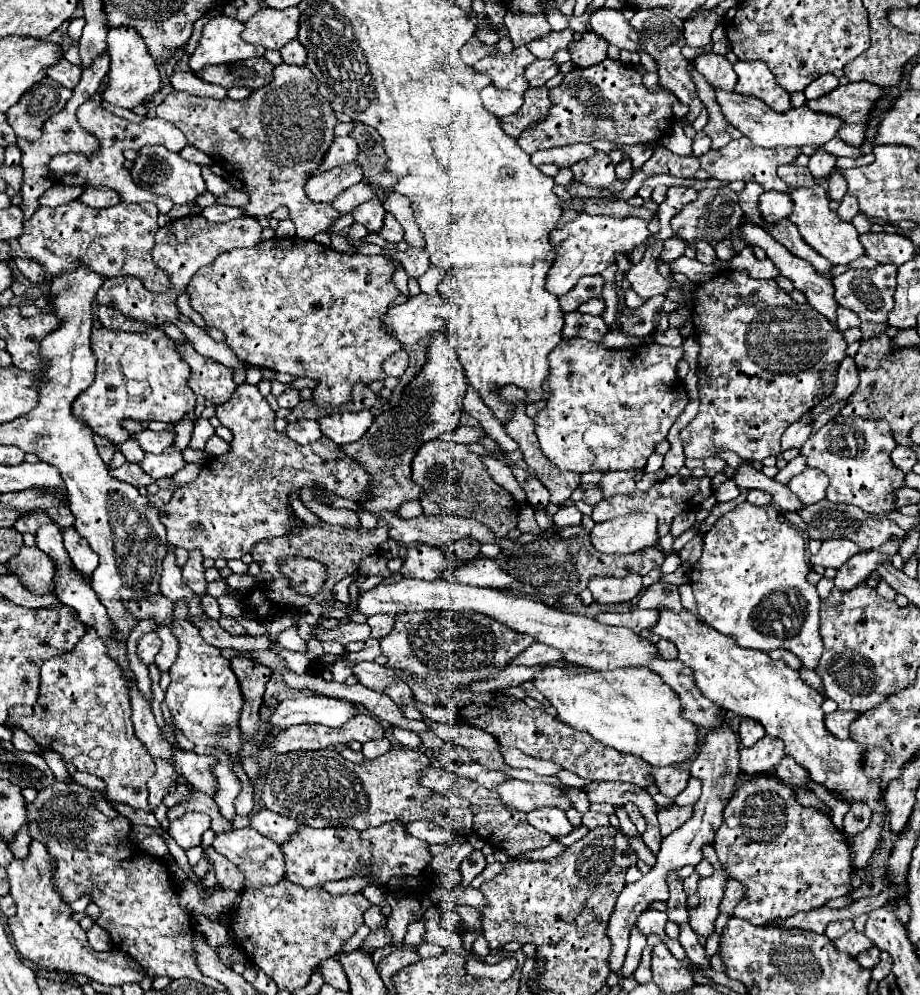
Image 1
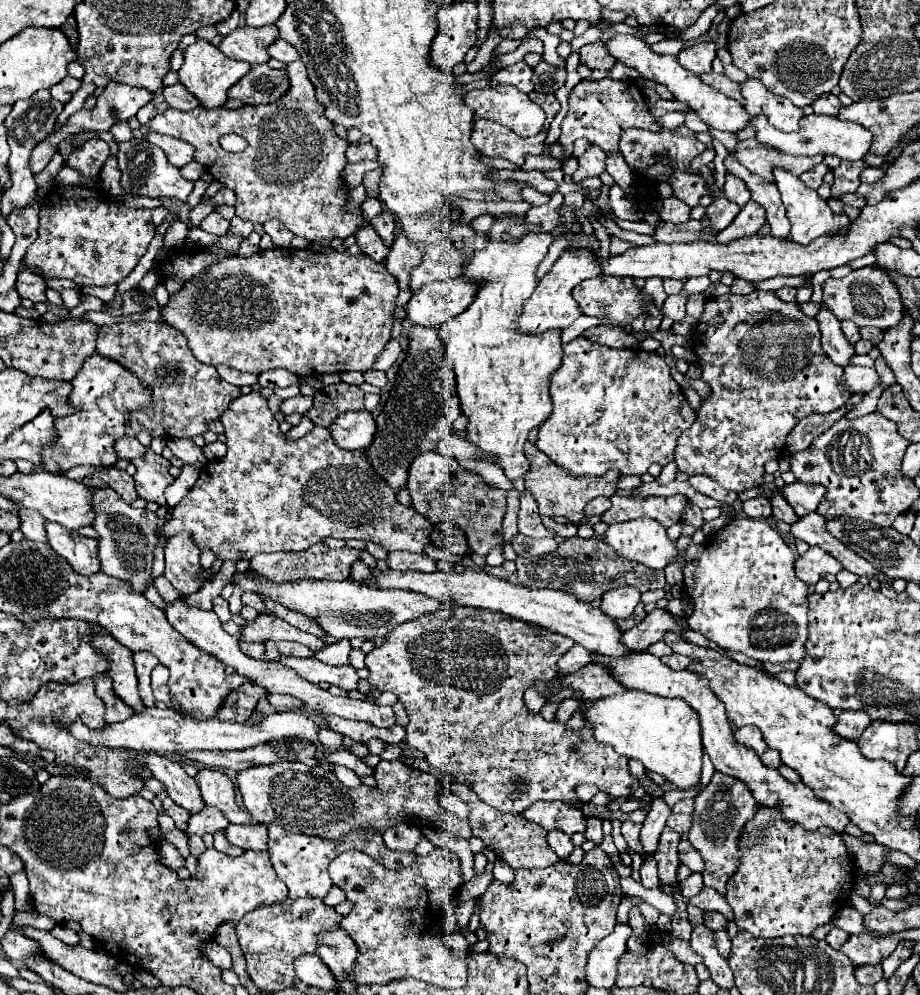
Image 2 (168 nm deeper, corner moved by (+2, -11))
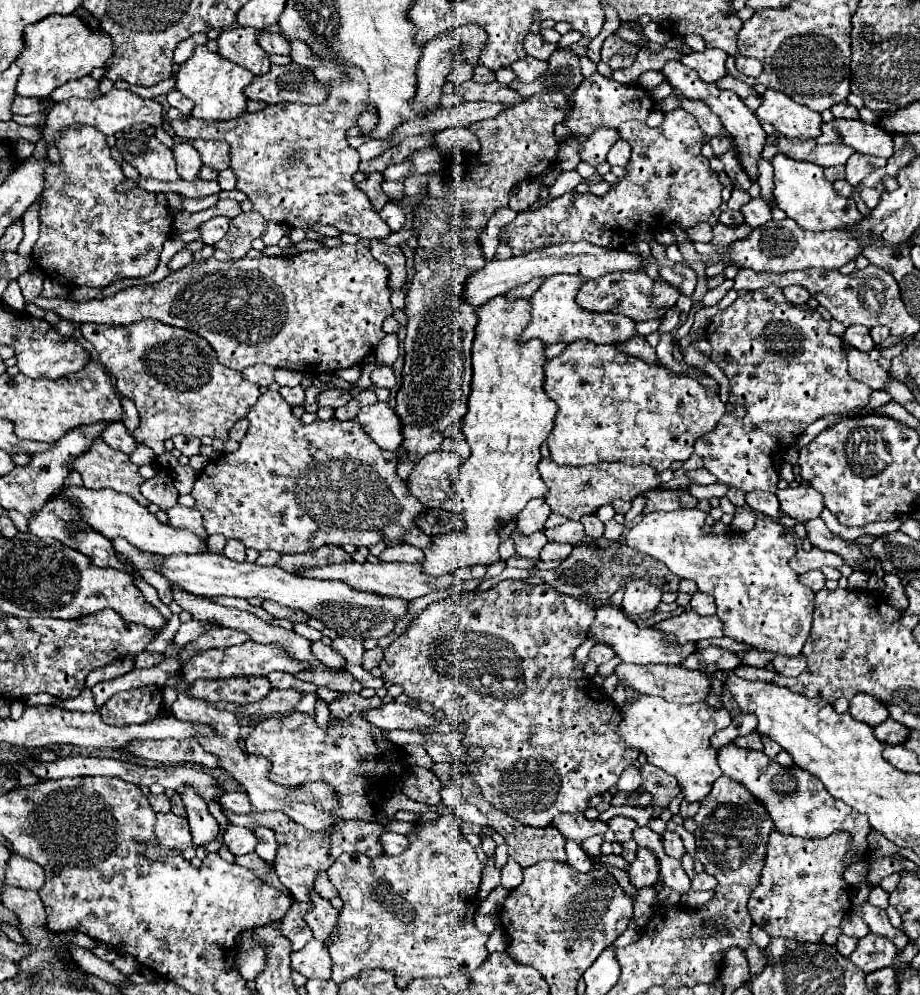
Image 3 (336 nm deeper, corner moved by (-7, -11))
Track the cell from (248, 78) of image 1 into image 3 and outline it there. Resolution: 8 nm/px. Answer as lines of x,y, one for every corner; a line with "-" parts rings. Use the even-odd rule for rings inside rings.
290,62
286,66
272,66
268,74
256,76
246,88
246,96
266,104
322,104
328,98
328,88
314,76
310,68

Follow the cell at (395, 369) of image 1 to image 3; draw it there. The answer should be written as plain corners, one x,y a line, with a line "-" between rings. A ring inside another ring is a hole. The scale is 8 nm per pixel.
382,366
382,368
372,370
370,378
376,388
394,388
394,384
396,384
396,378
394,378
394,372
390,366

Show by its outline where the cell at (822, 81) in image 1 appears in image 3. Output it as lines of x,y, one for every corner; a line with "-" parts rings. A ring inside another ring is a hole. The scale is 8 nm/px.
836,104
836,106
832,106
830,108
830,112
836,116
836,118
860,118
858,116
858,110
854,108
854,106
850,106
850,104

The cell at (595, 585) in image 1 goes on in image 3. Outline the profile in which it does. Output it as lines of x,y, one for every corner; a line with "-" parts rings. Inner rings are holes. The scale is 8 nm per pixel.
630,580
626,586
626,594
622,600
622,610
628,614
644,614
650,610
656,610
660,604
662,590
654,584
648,584
646,580

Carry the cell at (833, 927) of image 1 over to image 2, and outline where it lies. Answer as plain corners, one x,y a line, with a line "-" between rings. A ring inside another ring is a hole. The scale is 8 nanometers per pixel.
833,928
829,934
827,934
827,942
829,942
829,946
831,948
835,948
835,950
839,950
845,942
847,942
847,938
849,938
849,934
847,932
843,932
841,928

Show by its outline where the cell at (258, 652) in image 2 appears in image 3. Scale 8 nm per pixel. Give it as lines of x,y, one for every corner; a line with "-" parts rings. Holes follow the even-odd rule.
278,672
278,674
268,674
266,676
272,684
272,688
276,690
302,690
302,692
314,692
316,694
316,686
314,684
308,684
308,682
300,682
294,674
284,674
284,672

